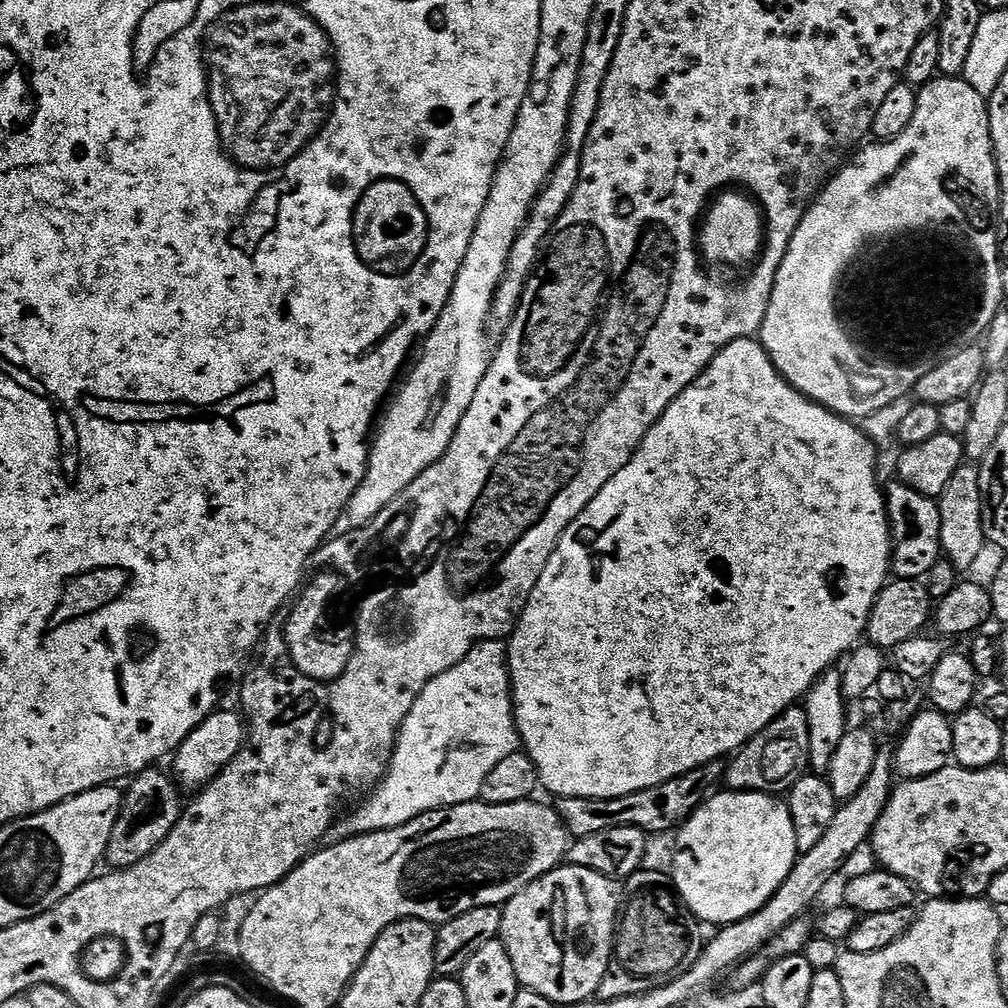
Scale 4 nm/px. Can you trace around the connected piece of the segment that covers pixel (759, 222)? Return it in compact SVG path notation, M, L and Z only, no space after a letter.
M724 190L711 201L702 217L698 228L698 251L709 265L751 265L764 247L765 231L764 213L755 199L740 190Z

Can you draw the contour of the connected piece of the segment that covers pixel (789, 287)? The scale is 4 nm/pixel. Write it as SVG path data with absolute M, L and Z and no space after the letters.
M962 78L929 81L919 89L910 126L906 126L898 138L872 142L869 148L861 147L861 152L857 151L851 157L853 160L849 159L809 203L808 213L802 218L798 230L794 230L794 238L790 238L790 250L786 250L786 258L782 258L766 318L758 329L760 343L789 384L809 400L829 408L845 420L863 422L867 416L873 416L895 400L905 399L915 389L916 374L882 374L882 370L868 368L856 357L856 352L852 352L848 340L844 340L844 332L836 328L836 316L832 316L833 285L840 270L857 259L856 248L860 248L861 242L868 240L868 236L892 232L895 228L912 228L912 224L924 224L924 220L956 216L956 204L952 204L942 191L944 176L964 176L964 180L972 180L972 184L977 186L1000 186L985 97L975 94L948 96L948 88L952 92L969 91L967 82Z

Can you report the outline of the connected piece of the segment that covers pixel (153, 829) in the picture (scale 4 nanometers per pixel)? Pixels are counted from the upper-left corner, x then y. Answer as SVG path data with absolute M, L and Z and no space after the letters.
M156 766L147 768L144 772L138 773L127 785L129 788L126 788L124 806L118 814L118 822L114 822L114 834L110 834L108 849L104 851L104 860L109 869L129 868L134 866L134 862L142 862L142 858L146 858L159 844L166 842L170 830L174 830L174 826L180 820L182 811L182 803L180 804L181 789L169 773L167 776L166 773L159 772L158 769L159 767Z

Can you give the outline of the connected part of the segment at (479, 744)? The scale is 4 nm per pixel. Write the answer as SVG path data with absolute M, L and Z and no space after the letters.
M478 640L472 645L470 654L466 654L466 658L462 658L462 662L458 662L458 666L450 666L450 670L438 674L438 678L430 681L422 690L422 694L418 694L414 706L410 706L410 714L406 714L406 718L400 727L400 733L396 736L396 747L392 750L392 761L388 764L388 773L376 785L371 795L367 797L369 800L363 804L362 808L354 809L346 817L344 815L339 817L330 826L329 830L326 830L326 834L320 839L319 845L321 847L337 845L339 842L346 841L350 837L358 837L366 833L397 828L414 818L418 818L422 814L433 812L439 808L449 808L450 806L471 804L479 801L480 791L490 774L490 770L494 770L494 766L498 766L498 762L502 762L502 758L507 758L509 754L521 751L521 748L520 731L516 728L516 715L514 714L514 706L512 705L512 679L508 673L508 645L504 640Z

